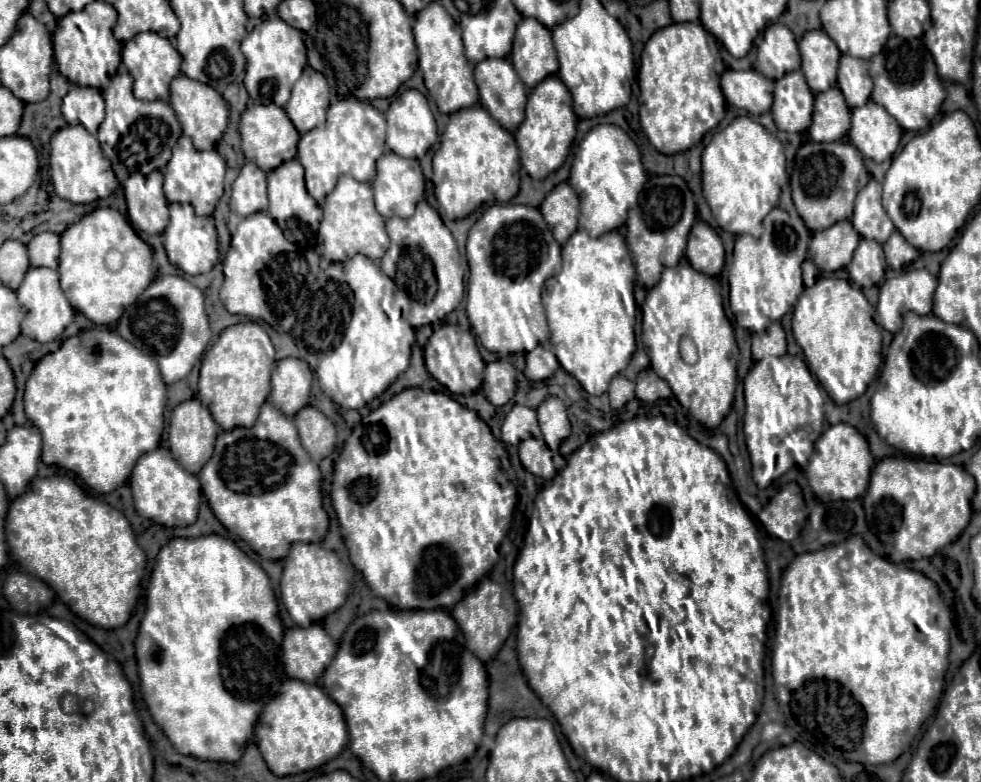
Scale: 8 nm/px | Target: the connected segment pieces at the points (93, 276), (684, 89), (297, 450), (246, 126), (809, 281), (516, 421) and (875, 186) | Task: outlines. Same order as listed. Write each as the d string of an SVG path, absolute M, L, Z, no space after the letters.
M94 209L92 213L84 215L80 221L76 221L72 227L68 227L62 235L62 255L60 255L60 285L66 293L70 305L94 321L96 325L108 325L116 323L122 315L122 311L134 303L134 299L150 285L154 279L152 273L152 249L138 237L138 233L132 229L128 219L120 215L116 209Z
M698 21L672 23L648 39L638 69L640 125L660 153L686 151L720 123L726 109L720 89L720 75L724 71L718 41Z
M270 403L262 405L254 427L238 427L218 435L216 451L198 479L218 521L264 559L284 559L292 543L320 543L328 533L330 521L322 507L320 469L306 455L294 419Z
M252 105L242 113L240 119L240 135L242 135L242 151L248 161L258 163L264 171L272 171L274 167L290 161L296 157L296 147L300 133L288 119L286 111L278 105Z
M806 259L806 263L802 263L802 275L804 275L804 285L812 287L818 277L818 267L810 259Z
M514 405L502 423L502 441L518 445L530 437L540 437L536 411L524 405Z
M870 179L858 193L850 221L864 239L874 239L878 243L884 243L894 233L894 223L890 223L890 217L882 209L882 185L876 179Z

